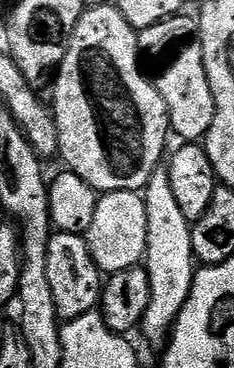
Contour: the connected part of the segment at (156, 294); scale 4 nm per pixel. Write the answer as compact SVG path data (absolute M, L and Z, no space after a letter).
M158 166L143 189L147 206L147 246L143 266L151 278L151 306L141 320L139 329L153 344L164 345L168 341L173 323L179 318L179 310L191 294L195 275L195 257L191 246L193 229L191 221L175 203L175 193L171 190L171 178L168 167Z

